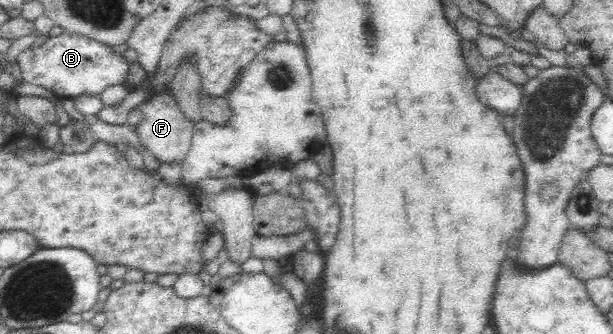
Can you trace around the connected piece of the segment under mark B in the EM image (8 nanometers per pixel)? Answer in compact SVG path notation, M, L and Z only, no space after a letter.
M63 31L59 36L48 36L17 56L24 81L52 91L59 98L99 95L108 87L125 83L130 63L112 47L97 40Z

